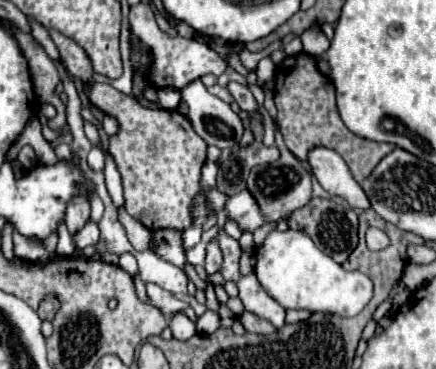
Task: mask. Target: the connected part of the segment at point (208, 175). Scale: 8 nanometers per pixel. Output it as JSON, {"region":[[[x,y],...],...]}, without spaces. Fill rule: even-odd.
{"region":[[[206,161],[206,165],[202,167],[202,187],[204,189],[210,189],[216,185],[216,171],[218,171],[218,165],[212,161]]]}

